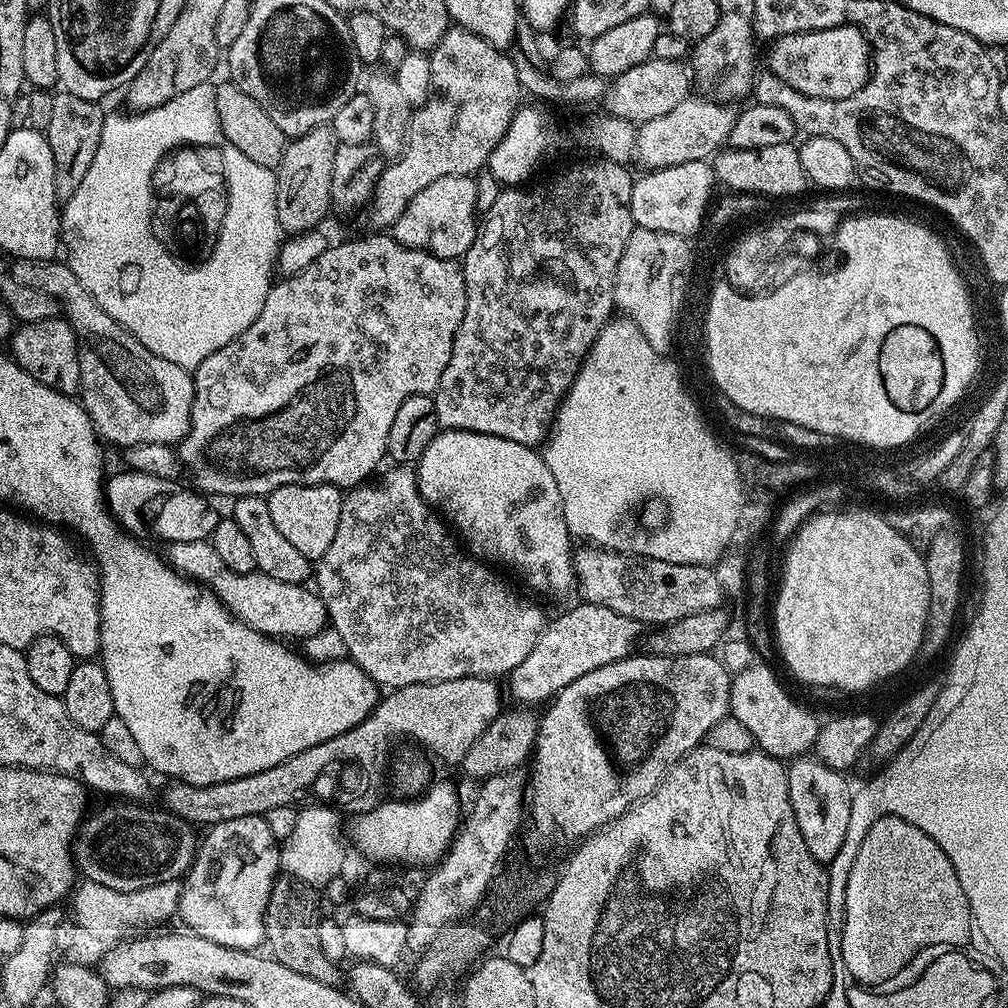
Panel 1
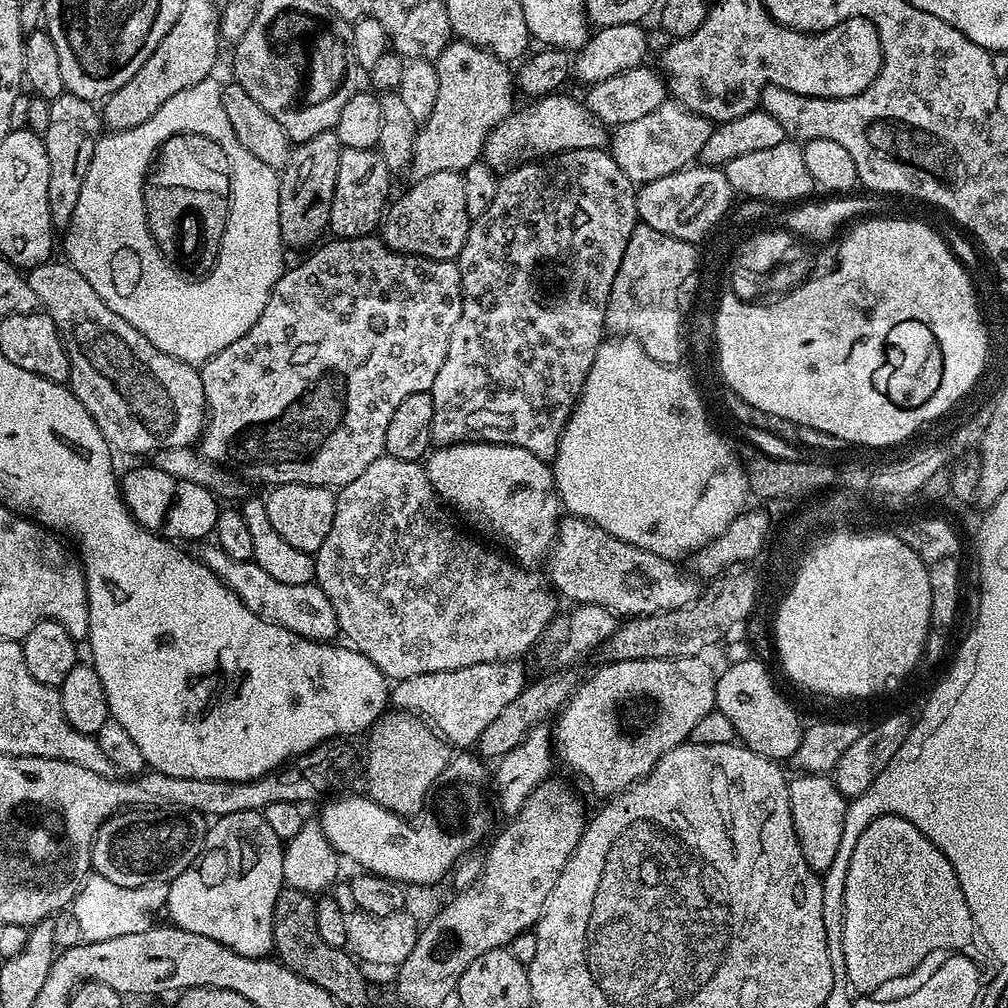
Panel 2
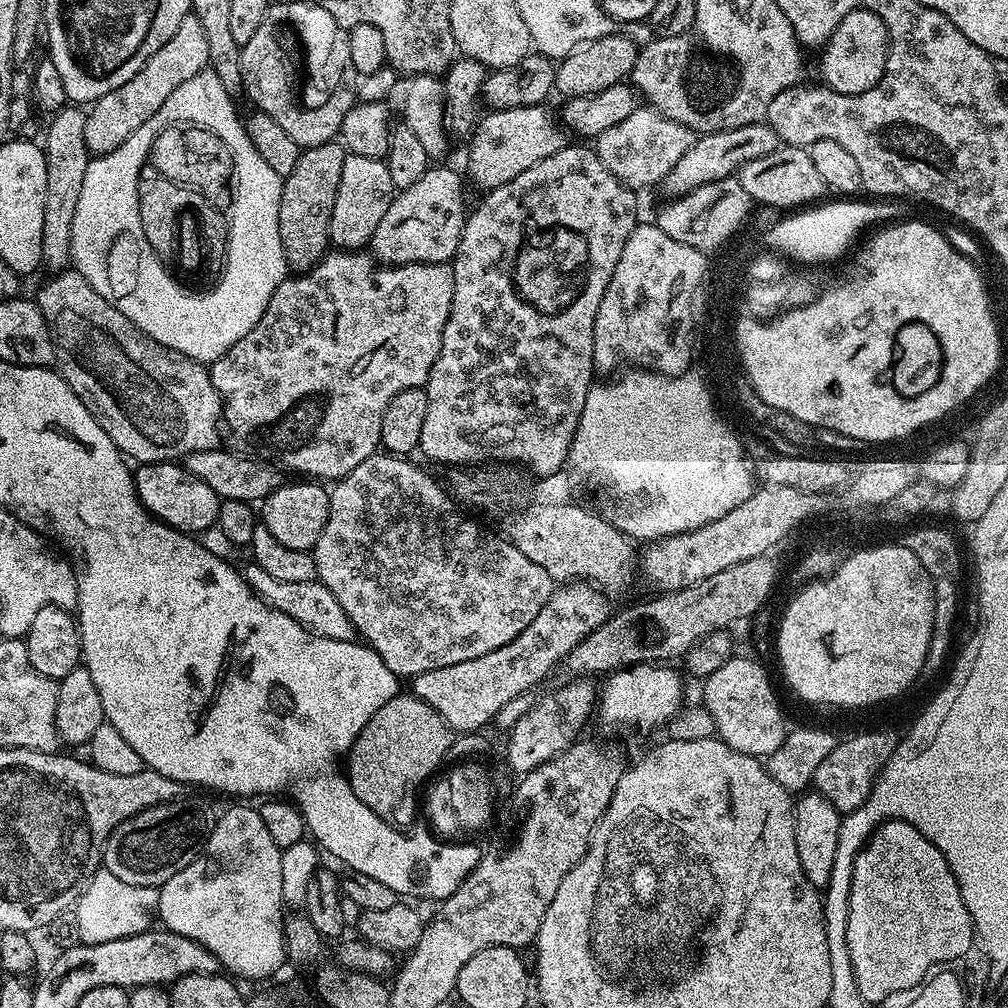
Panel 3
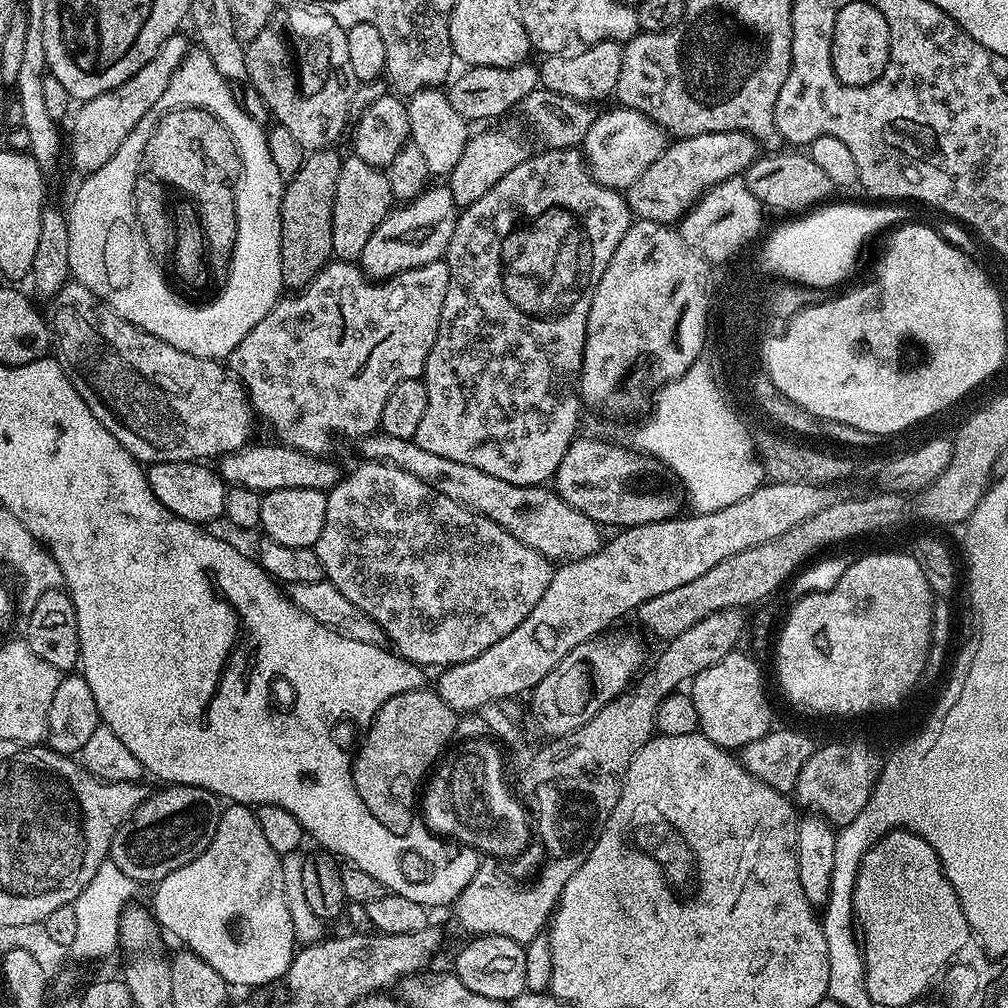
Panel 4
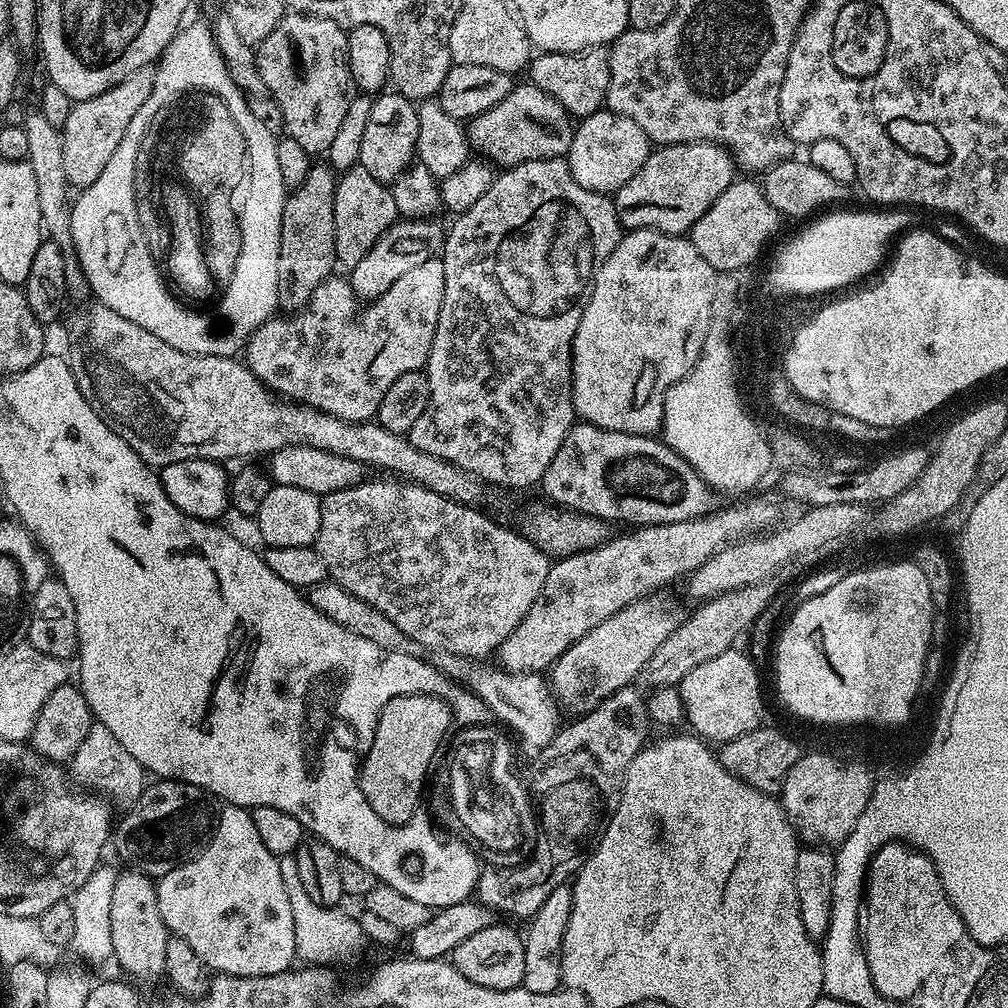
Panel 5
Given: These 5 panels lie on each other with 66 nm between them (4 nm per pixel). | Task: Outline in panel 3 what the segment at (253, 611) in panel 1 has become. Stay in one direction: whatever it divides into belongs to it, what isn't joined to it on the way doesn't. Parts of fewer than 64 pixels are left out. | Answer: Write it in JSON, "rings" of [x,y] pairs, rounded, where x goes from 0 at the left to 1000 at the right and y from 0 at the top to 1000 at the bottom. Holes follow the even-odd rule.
{"rings":[[[252,558],[241,561],[240,570],[242,575],[248,580],[251,587],[263,595],[269,603],[275,603],[280,609],[288,609],[292,617],[296,617],[305,627],[319,633],[331,633],[332,635],[353,635],[353,622],[347,613],[343,613],[343,605],[335,601],[335,593],[323,585],[323,581],[316,575],[308,577],[276,577],[276,573],[268,573],[260,562]]]}

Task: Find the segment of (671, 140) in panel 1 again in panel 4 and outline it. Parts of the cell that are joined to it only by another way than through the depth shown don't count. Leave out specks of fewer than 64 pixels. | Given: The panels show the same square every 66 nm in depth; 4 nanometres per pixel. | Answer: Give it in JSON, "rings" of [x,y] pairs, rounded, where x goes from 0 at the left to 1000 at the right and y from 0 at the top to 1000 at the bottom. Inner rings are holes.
{"rings":[[[610,106],[592,114],[589,125],[581,133],[577,150],[583,160],[583,170],[597,185],[622,188],[657,154],[661,132],[648,119],[643,119],[641,113],[628,107]]]}

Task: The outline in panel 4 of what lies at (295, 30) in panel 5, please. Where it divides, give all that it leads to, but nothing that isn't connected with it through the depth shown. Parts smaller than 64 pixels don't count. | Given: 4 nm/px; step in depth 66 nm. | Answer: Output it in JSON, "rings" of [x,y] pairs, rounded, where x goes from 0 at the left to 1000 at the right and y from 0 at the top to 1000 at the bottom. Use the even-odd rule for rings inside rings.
{"rings":[[[278,6],[271,12],[268,22],[264,22],[264,26],[260,30],[260,34],[256,34],[256,38],[245,41],[242,53],[244,54],[244,71],[248,73],[248,81],[252,85],[252,89],[256,89],[256,93],[260,93],[260,97],[264,101],[269,118],[274,123],[284,125],[284,129],[288,129],[288,133],[292,133],[292,138],[299,143],[306,151],[314,151],[316,147],[328,147],[334,141],[333,138],[342,131],[346,126],[345,115],[349,111],[349,98],[354,87],[354,79],[333,79],[327,81],[325,87],[321,87],[325,101],[319,103],[310,103],[310,99],[302,99],[298,101],[296,95],[302,93],[302,83],[296,77],[292,65],[290,65],[290,54],[292,54],[292,46],[278,46],[276,42],[276,20],[284,22],[284,28],[292,30],[292,26],[300,24],[302,14],[294,14],[294,6]]]}

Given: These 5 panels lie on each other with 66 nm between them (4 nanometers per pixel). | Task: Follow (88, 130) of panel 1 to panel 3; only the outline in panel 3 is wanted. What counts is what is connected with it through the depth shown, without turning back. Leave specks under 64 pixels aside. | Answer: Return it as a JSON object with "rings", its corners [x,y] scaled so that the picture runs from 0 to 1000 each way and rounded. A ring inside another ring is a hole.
{"rings":[[[64,105],[51,116],[52,119],[48,123],[48,132],[42,138],[42,146],[44,149],[44,156],[46,157],[46,192],[44,193],[44,203],[42,204],[42,256],[44,257],[43,265],[49,266],[49,271],[55,272],[57,270],[64,269],[68,265],[71,257],[71,225],[73,224],[73,208],[77,204],[77,192],[81,188],[81,176],[85,174],[85,165],[89,158],[89,152],[85,145],[85,111],[79,105]]]}

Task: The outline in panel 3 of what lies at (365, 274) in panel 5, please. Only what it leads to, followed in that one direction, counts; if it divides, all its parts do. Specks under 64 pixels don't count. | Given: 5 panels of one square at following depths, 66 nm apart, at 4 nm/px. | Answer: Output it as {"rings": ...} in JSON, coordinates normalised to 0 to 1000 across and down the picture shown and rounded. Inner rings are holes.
{"rings":[[[426,166],[415,181],[406,187],[398,187],[387,200],[387,208],[375,220],[367,239],[368,253],[378,263],[391,262],[444,262],[454,248],[456,233],[460,227],[462,205],[456,195],[461,180],[448,167]]]}

